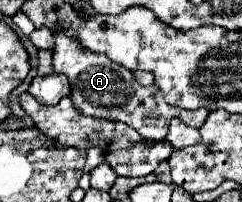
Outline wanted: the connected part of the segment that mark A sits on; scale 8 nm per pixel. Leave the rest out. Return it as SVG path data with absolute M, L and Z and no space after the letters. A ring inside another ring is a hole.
M64 32L54 34L54 56L52 56L52 66L54 72L60 72L68 76L70 86L72 86L72 104L88 116L94 118L106 118L106 120L120 120L128 126L132 126L142 138L146 140L164 140L168 132L170 118L182 118L188 126L200 128L208 116L208 110L198 108L198 110L184 110L176 108L164 102L162 92L156 86L140 86L136 84L132 70L108 60L102 54L94 54L90 50L84 50L80 42L74 38L68 38Z

